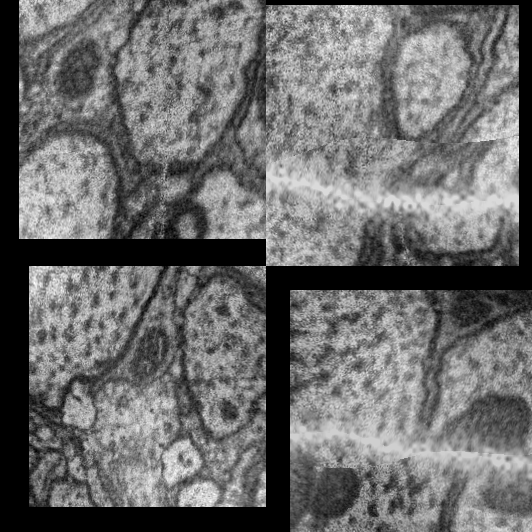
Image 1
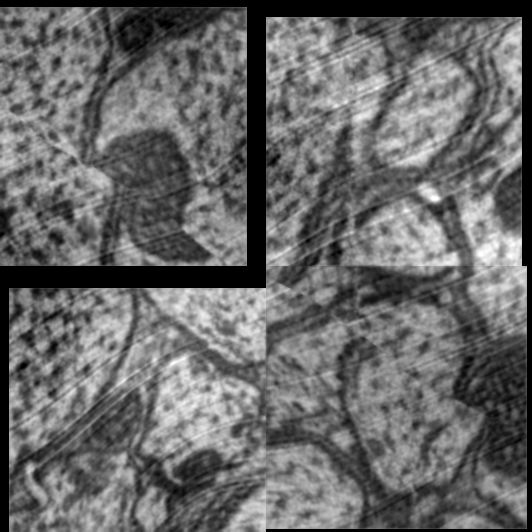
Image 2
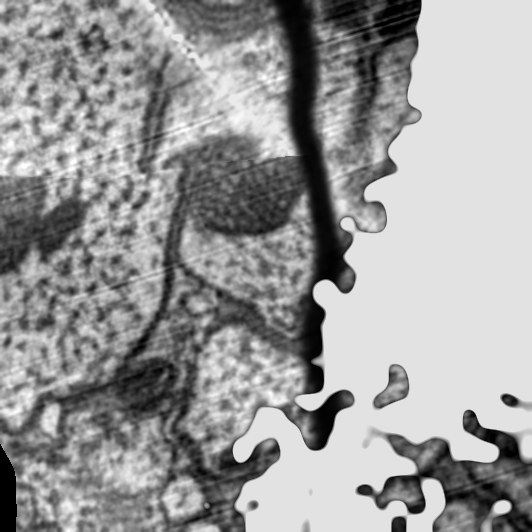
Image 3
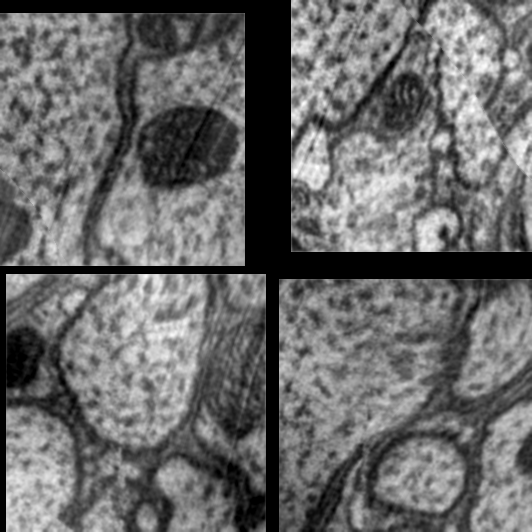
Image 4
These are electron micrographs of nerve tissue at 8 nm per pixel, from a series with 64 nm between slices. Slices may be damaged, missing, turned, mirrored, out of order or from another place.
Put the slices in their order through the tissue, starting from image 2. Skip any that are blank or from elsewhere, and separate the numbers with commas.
2, 3, 1, 4

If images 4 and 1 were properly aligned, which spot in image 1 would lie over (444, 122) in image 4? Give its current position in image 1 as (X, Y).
(191, 368)

